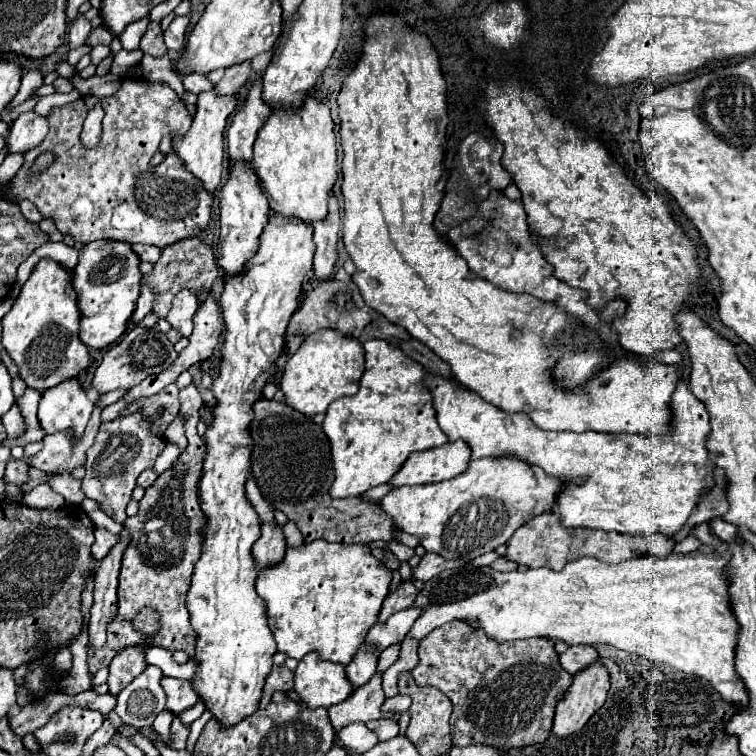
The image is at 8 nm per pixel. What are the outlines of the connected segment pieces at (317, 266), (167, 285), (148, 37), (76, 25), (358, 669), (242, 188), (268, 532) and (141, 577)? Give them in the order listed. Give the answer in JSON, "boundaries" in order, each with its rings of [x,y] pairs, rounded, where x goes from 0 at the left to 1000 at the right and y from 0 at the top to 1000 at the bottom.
{"boundaries":[[[[435,261],[435,284],[430,295],[414,295],[414,319],[419,324],[414,343],[414,369],[427,372],[443,356],[446,345],[446,316],[448,316],[448,271],[446,261]]],[[[253,313],[253,316],[242,316],[237,321],[229,321],[224,327],[218,327],[213,332],[213,340],[202,348],[202,358],[189,364],[189,374],[200,380],[200,385],[208,390],[202,398],[202,414],[208,419],[218,419],[224,406],[226,406],[226,396],[242,382],[253,382],[261,390],[271,382],[279,382],[282,372],[287,369],[287,351],[284,351],[284,337],[282,329],[276,324],[271,324],[266,316]]],[[[202,28],[197,30],[194,44],[189,46],[189,54],[187,54],[187,65],[189,65],[189,70],[197,70],[202,75],[216,75],[221,70],[210,30],[202,30]]],[[[104,20],[97,30],[94,30],[94,36],[91,36],[91,62],[94,65],[99,65],[99,62],[107,62],[110,60],[110,54],[112,54],[112,49],[118,46],[118,41],[120,41],[120,30],[110,22],[110,20]]],[[[478,851],[475,861],[464,872],[464,877],[456,882],[459,896],[464,898],[467,909],[478,909],[491,898],[499,888],[499,874],[501,874],[501,861],[496,851]]],[[[311,221],[306,226],[303,239],[290,253],[290,276],[292,276],[292,313],[290,313],[290,332],[287,348],[295,356],[295,366],[311,366],[324,356],[324,348],[340,335],[343,311],[356,292],[356,269],[345,253],[343,237],[335,231],[335,224]]],[[[366,689],[345,692],[345,694],[348,694],[348,700],[345,700],[348,705],[335,724],[335,734],[337,734],[337,742],[343,745],[343,750],[353,750],[353,747],[364,747],[374,739],[380,721],[377,721],[374,700]]],[[[250,507],[247,512],[242,512],[237,517],[237,528],[239,528],[239,546],[247,549],[245,557],[245,578],[247,578],[247,594],[237,602],[234,612],[221,620],[218,626],[213,626],[205,639],[200,644],[192,647],[189,660],[184,663],[184,679],[179,684],[171,684],[165,689],[165,697],[173,702],[173,718],[163,734],[163,745],[160,745],[160,758],[157,758],[157,782],[155,782],[155,813],[152,819],[142,827],[142,853],[152,861],[179,853],[184,848],[189,848],[189,843],[184,840],[184,835],[176,832],[173,819],[189,806],[189,803],[202,803],[213,811],[213,832],[208,837],[208,845],[202,845],[202,853],[216,856],[221,861],[245,861],[250,869],[258,864],[258,835],[250,824],[250,813],[247,813],[247,803],[245,803],[245,790],[247,790],[247,779],[253,774],[253,758],[255,750],[266,734],[266,721],[269,721],[269,708],[266,708],[266,697],[271,692],[271,681],[263,671],[263,657],[261,657],[261,642],[263,642],[263,631],[266,631],[266,620],[269,620],[269,602],[271,602],[271,586],[269,581],[261,575],[261,560],[263,560],[263,538],[269,536],[266,522],[261,517],[261,512],[255,507]]]]}

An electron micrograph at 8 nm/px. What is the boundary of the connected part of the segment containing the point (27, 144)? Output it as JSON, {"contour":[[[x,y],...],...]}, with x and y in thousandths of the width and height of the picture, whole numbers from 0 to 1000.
{"contour":[[[46,147],[28,149],[12,171],[9,197],[12,202],[36,202],[38,197],[49,194],[62,181],[62,176],[65,176],[62,155]]]}

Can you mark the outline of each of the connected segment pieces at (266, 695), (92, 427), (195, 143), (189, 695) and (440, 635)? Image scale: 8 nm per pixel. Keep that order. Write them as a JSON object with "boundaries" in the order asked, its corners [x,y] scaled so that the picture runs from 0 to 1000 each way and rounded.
{"boundaries":[[[[377,880],[361,882],[358,893],[353,896],[353,903],[348,909],[348,925],[345,925],[345,935],[353,935],[353,930],[358,927],[358,919],[364,914],[388,914],[388,888],[382,888]]],[[[128,522],[118,562],[110,573],[110,581],[104,581],[99,591],[94,591],[94,575],[60,575],[57,594],[44,604],[30,604],[30,610],[38,618],[54,623],[78,623],[78,626],[94,626],[99,618],[107,618],[112,612],[112,597],[120,591],[128,567],[134,562],[134,544],[136,538],[131,536],[131,522]]],[[[271,120],[263,123],[261,128],[261,149],[255,155],[255,165],[245,179],[237,179],[234,184],[229,184],[229,200],[242,210],[247,226],[253,226],[258,234],[263,234],[269,239],[269,245],[274,247],[274,253],[284,253],[284,247],[292,239],[295,231],[295,210],[298,210],[298,192],[295,192],[295,176],[298,176],[298,165],[303,152],[313,144],[313,128],[303,126],[303,128],[292,128],[284,126],[284,120]]],[[[216,896],[213,909],[216,909],[218,919],[221,919],[218,938],[226,940],[231,948],[237,943],[242,943],[245,938],[255,935],[258,930],[263,930],[263,919],[258,919],[258,914],[253,914],[253,906],[247,901],[242,901],[242,898]]],[[[612,821],[589,824],[586,829],[578,829],[562,845],[557,845],[557,853],[554,853],[554,880],[544,890],[546,890],[546,898],[552,898],[554,906],[575,909],[575,911],[586,914],[597,925],[597,930],[599,930],[597,975],[599,975],[599,985],[602,988],[618,988],[618,985],[636,983],[636,985],[652,985],[652,988],[657,988],[663,993],[673,993],[679,988],[694,988],[694,985],[705,985],[705,983],[718,983],[726,975],[726,970],[729,970],[734,933],[742,927],[742,922],[747,919],[747,914],[755,909],[755,901],[758,901],[758,896],[742,882],[739,866],[734,861],[734,851],[729,845],[697,845],[697,848],[681,848],[681,851],[660,851],[655,845],[647,845],[636,832],[628,835],[628,832],[618,829]]]]}

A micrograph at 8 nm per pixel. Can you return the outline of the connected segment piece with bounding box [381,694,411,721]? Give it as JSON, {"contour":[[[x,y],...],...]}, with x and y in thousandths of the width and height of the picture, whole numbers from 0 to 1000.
{"contour":[[[524,919],[522,922],[511,925],[507,933],[504,934],[504,939],[507,942],[521,942],[519,951],[526,954],[529,946],[541,938],[544,933],[544,923],[538,919]]]}

